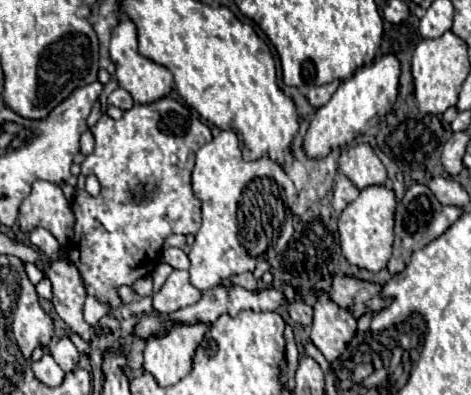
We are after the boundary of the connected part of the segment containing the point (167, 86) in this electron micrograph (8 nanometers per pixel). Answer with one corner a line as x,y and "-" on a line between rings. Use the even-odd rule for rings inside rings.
122,18
118,22
118,26
114,28
112,32
112,42
110,42
110,56
112,56
112,62
116,64
116,78
118,78
118,84
130,92
132,100
136,104
152,104
154,100
160,100
160,98
166,98
170,92
172,92
172,74
170,70
166,70
164,66
144,58
138,54
138,40
136,40
136,26
132,20
128,18

